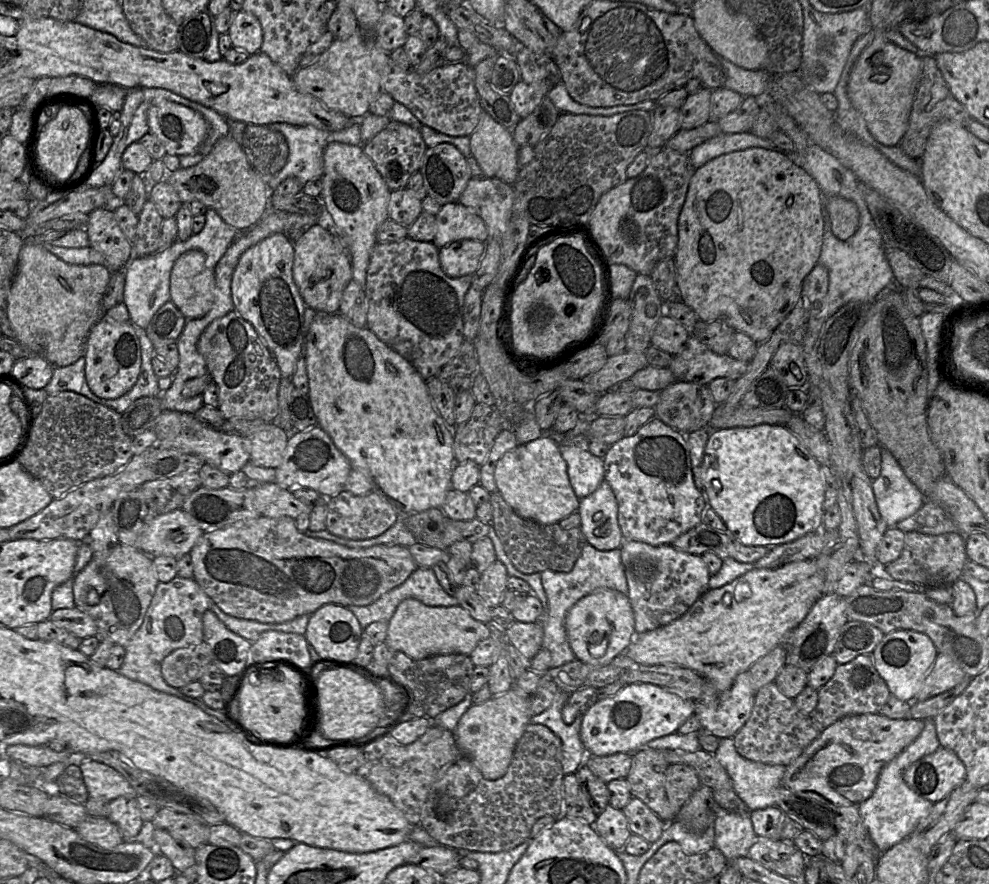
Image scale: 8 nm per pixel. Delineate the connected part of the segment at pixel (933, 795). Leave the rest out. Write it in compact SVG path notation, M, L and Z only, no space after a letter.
M939 747L903 772L905 784L922 798L937 803L967 780L966 768L955 752Z

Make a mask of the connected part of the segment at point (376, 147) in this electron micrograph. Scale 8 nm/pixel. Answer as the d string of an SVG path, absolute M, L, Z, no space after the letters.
M394 120L372 139L362 143L364 153L371 159L390 191L406 188L412 174L418 172L427 148L419 129Z

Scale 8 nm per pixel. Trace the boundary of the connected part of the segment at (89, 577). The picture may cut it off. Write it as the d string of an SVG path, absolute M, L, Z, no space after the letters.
M118 543L108 551L94 552L90 562L72 581L75 605L91 616L97 624L98 636L125 647L143 623L159 580L153 558L131 546Z

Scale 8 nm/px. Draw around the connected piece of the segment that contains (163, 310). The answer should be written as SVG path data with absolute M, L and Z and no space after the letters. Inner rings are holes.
M169 300L155 312L146 327L146 333L153 345L163 341L177 341L186 322L185 316Z

